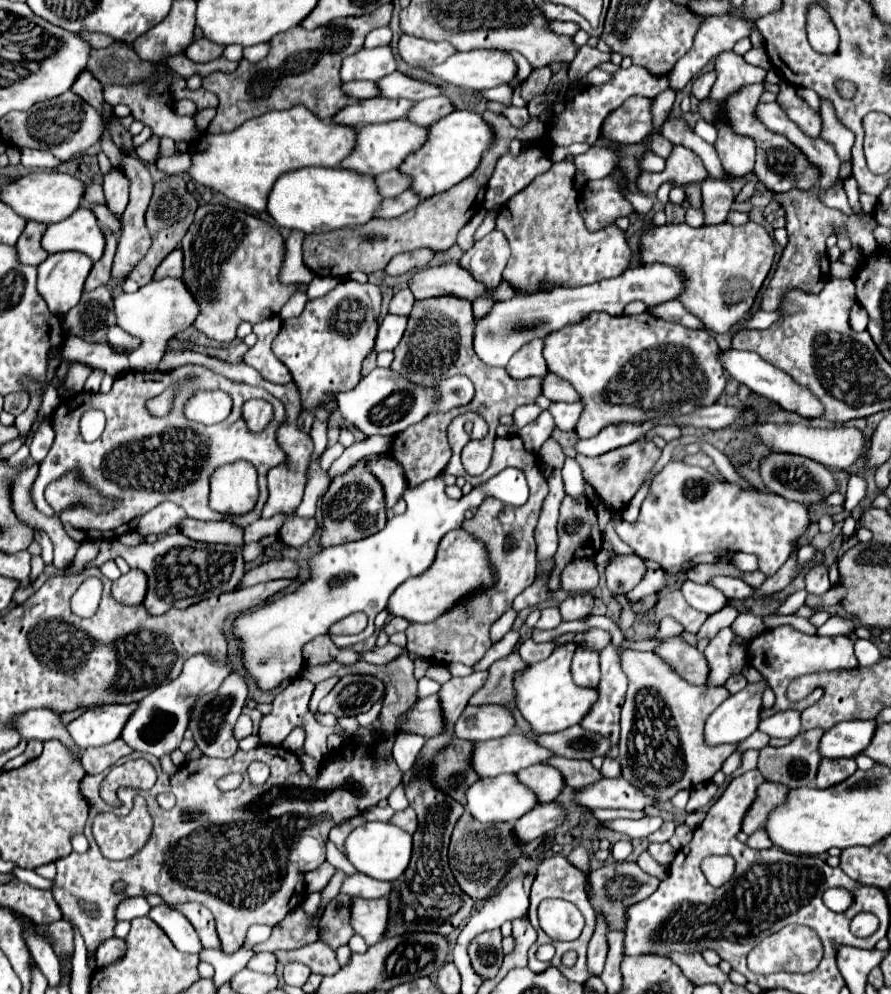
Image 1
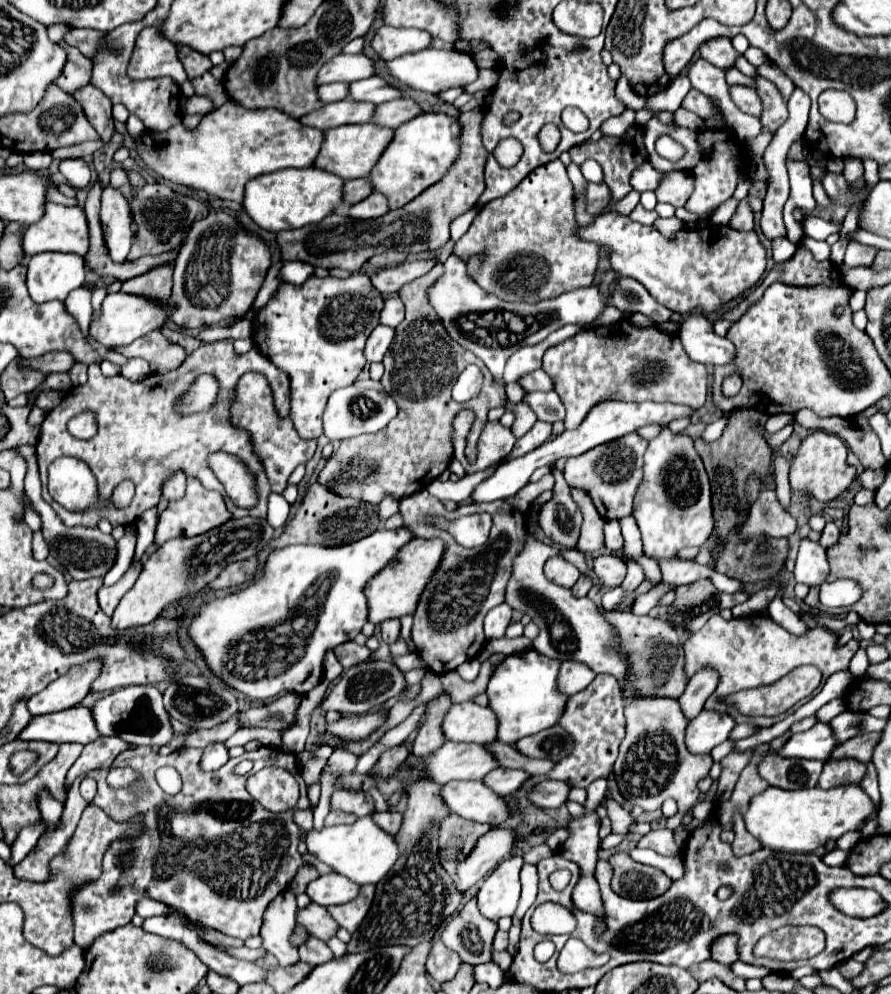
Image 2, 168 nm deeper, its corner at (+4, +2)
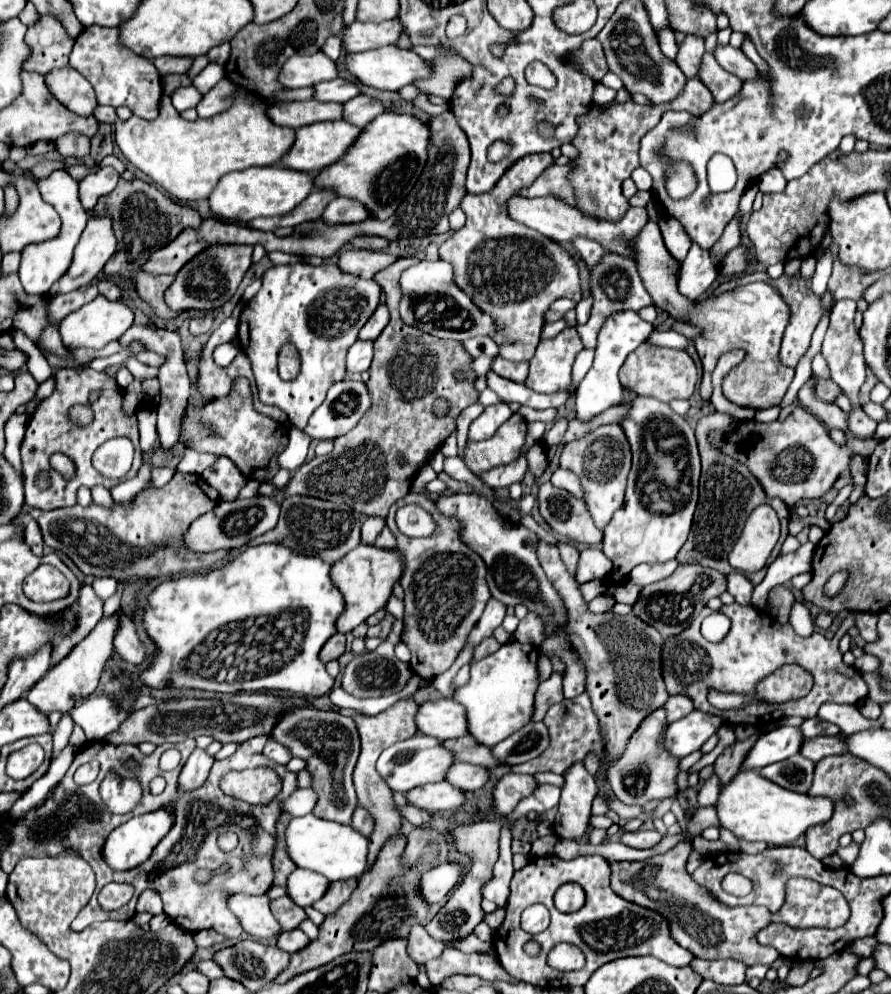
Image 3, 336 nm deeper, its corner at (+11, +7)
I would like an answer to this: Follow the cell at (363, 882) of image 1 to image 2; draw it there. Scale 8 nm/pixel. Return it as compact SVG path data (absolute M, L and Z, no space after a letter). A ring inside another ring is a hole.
M327 874L319 876L307 886L307 894L315 904L331 906L331 904L345 904L359 894L361 886L357 882L351 882L349 878L343 878L341 874Z

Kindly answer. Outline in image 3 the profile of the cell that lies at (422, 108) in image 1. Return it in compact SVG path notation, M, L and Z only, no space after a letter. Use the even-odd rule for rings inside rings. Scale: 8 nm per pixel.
M358 95L352 97L350 101L346 101L344 105L344 121L356 125L356 127L364 127L368 121L372 121L376 115L384 113L386 109L382 107L380 101L368 97L368 95Z

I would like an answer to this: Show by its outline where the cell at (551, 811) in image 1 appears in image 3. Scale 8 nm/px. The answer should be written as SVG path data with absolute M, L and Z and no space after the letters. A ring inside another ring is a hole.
M442 863L420 877L420 897L428 901L428 905L434 905L442 901L458 883L458 875L462 873L462 867L458 863Z

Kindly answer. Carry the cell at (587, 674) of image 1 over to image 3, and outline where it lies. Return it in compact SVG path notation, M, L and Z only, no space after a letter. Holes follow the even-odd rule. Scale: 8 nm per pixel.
M552 673L550 679L546 679L538 685L538 691L536 691L536 697L534 697L532 719L542 721L546 711L550 709L550 705L560 703L562 699L564 699L564 695L562 695L562 677L558 673Z

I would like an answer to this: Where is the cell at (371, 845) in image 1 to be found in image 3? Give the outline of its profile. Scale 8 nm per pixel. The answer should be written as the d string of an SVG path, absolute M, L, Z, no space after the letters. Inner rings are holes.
M316 815L292 817L286 831L286 853L292 863L300 869L310 869L324 875L328 881L360 877L366 869L366 855L368 855L368 839L354 831L350 825L340 825L332 821L318 819Z

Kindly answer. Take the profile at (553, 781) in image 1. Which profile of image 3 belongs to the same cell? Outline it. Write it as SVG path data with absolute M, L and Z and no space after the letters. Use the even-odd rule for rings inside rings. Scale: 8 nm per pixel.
M454 763L452 769L446 773L446 781L450 785L456 785L456 789L464 791L476 791L480 789L488 779L488 773L484 767L468 765L468 763Z

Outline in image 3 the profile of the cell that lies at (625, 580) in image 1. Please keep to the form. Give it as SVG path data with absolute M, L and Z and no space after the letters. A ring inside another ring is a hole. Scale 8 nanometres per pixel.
M588 547L588 549L580 551L574 579L579 584L592 581L592 579L606 579L610 571L612 571L612 561L608 561L608 557L602 553L602 549Z

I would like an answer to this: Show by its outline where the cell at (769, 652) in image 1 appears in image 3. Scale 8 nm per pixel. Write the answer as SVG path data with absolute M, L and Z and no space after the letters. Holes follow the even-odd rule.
M732 603L732 605L722 605L720 611L732 619L732 629L724 641L710 643L700 635L700 617L706 617L712 613L712 609L708 609L708 607L704 607L700 611L700 615L690 623L690 627L686 627L680 635L668 637L664 641L662 677L664 677L664 683L666 683L670 695L690 697L696 709L718 715L724 723L730 721L736 725L754 725L754 727L762 727L764 723L770 723L770 721L776 721L782 717L790 717L790 715L798 715L804 719L816 717L816 709L820 709L820 705L824 701L842 703L842 705L858 705L866 699L868 687L866 687L862 675L856 673L852 667L844 665L842 655L838 651L840 637L848 631L848 627L854 625L852 615L848 615L842 621L840 629L836 631L836 635L832 639L826 639L822 633L812 633L810 637L804 639L794 633L790 623L782 625L770 613L758 611L752 605L742 607L738 603ZM788 663L800 665L814 677L812 691L802 699L778 703L770 709L726 709L726 711L712 707L706 699L708 691L712 691L712 689L724 691L724 693L740 693L740 695L754 699L756 685L764 677L768 677L770 673L774 673L776 669L780 669L782 665L788 665Z

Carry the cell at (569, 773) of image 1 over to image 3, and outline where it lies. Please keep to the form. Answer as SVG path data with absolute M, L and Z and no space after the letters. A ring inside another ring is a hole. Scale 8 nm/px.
M464 735L464 737L458 737L458 739L446 739L446 741L442 741L442 745L444 745L444 749L452 751L454 763L464 761L464 763L480 765L480 767L498 765L498 761L490 753L490 747L476 743L470 735Z

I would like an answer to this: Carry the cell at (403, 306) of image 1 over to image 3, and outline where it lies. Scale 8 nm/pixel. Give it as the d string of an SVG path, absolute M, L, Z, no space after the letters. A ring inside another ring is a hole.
M378 305L376 313L368 319L368 323L364 325L364 329L360 329L360 337L362 341L376 341L376 337L382 333L382 329L388 325L388 307L386 305Z

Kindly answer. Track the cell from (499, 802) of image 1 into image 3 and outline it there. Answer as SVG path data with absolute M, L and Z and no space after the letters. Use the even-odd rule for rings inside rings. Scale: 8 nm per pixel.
M438 781L438 783L428 783L416 789L410 789L406 795L406 801L414 807L426 809L426 811L456 811L464 805L466 795L464 791L452 787L446 781Z

